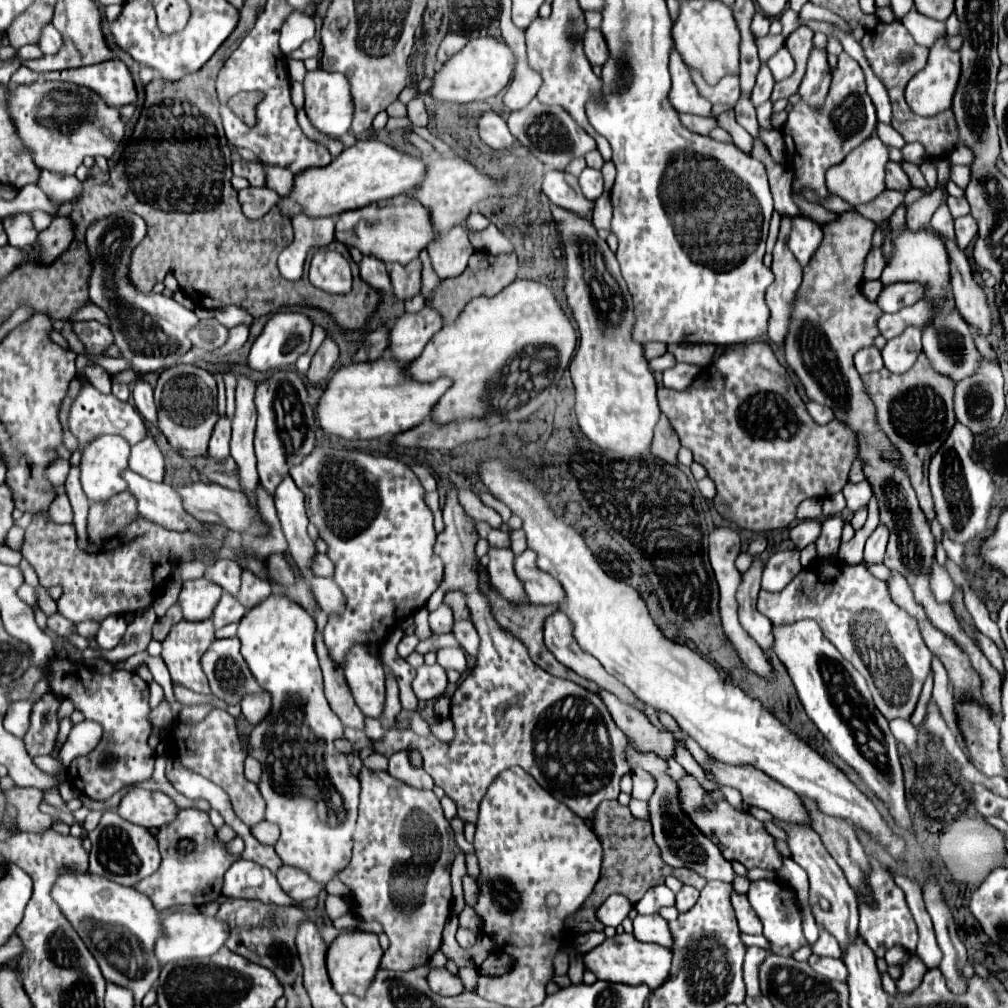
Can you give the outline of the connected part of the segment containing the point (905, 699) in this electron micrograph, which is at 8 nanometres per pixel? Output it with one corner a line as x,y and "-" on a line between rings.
816,562
812,568
804,568
784,590
772,594
760,590
758,596
758,612
768,616
772,624
786,624
804,618
812,618
822,628
824,636
838,648
838,652
854,664
854,668
866,678
876,708
888,718
904,718
908,720
918,702
922,684
930,674
930,650
926,648
918,624
914,624
912,616
906,616
902,608
894,606
890,594
886,592
886,584
874,578
862,564
846,566
844,562

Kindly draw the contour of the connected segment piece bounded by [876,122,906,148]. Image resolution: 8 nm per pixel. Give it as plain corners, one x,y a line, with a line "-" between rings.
878,122
876,124
876,136
880,138
880,140
884,140
886,144
890,144
890,146
894,146
894,148
902,148
906,142
902,140
902,136
890,126
890,124
882,124
882,122

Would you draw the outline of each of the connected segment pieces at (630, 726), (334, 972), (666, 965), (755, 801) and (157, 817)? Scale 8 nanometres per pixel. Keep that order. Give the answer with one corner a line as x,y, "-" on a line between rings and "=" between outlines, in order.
600,692
600,698
608,706
616,726
638,746
640,752
654,752
662,760
670,760
676,754
676,740
668,730
658,730
648,722
648,718
634,706
622,704
614,694
=
352,930
340,934
326,952
326,968
328,976
332,980
332,986
338,994
354,994
354,996
364,996
366,988
376,976
376,970
382,960
382,948
378,944
378,936
372,932
362,932
362,930
=
616,934
612,938
606,938
602,944
592,948
588,954
584,954
584,964
590,968
598,980
610,980
610,982
624,982
624,984
642,984
646,982
650,988
658,988
670,972
670,950
660,944
648,944
638,942
632,934
=
714,760
712,764
704,764
704,768
712,770
722,786
732,786
732,788
740,790
742,798
744,798
748,804
768,810
776,820
786,822
786,824
792,824
792,826
798,826
798,824
812,826
812,822
810,822
810,814
808,814
804,802
800,800
800,796
794,794
790,788
778,784
776,780
770,780
764,772
758,772
758,770
754,770
754,768
746,768
746,766
730,766
730,764
722,764
722,762
718,762
718,760
=
130,788
118,804
118,814
138,826
160,828
174,820
178,806
162,792
150,792
142,788

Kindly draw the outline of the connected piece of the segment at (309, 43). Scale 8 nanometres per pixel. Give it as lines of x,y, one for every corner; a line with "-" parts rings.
310,38
310,40
306,40
300,48
296,48
288,56
296,58
296,60
306,60
306,58
312,58
312,56
318,56
318,54
320,54
320,44
318,44
316,38

